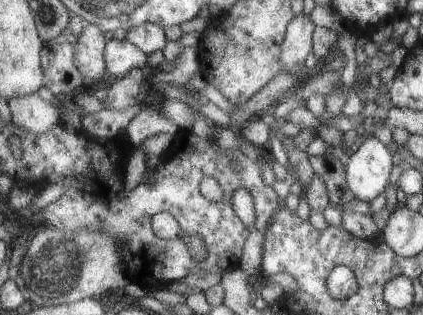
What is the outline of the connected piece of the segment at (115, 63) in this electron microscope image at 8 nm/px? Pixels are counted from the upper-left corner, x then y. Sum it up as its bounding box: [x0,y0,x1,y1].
[105,38,148,79]

